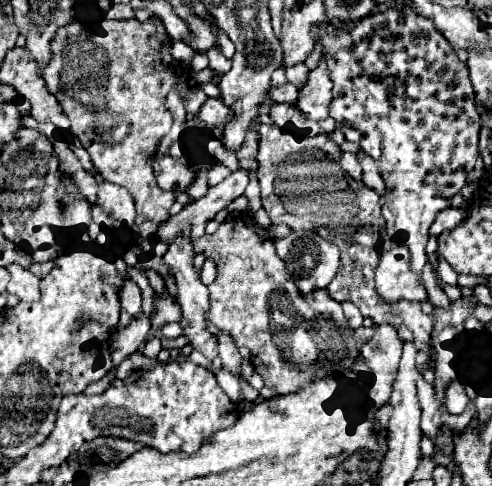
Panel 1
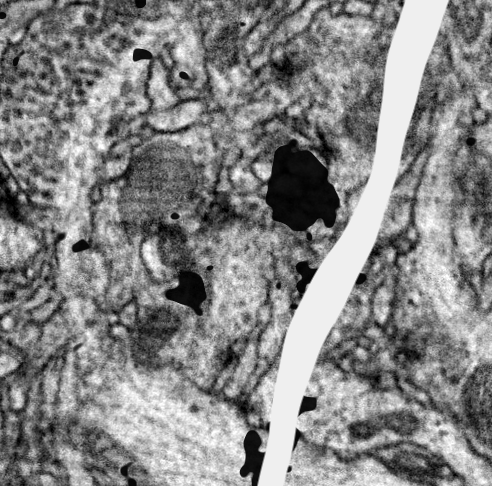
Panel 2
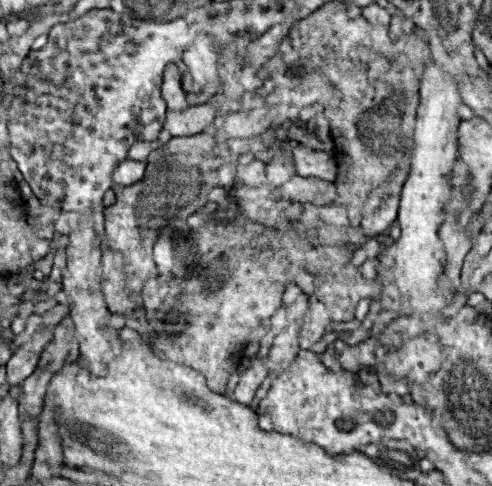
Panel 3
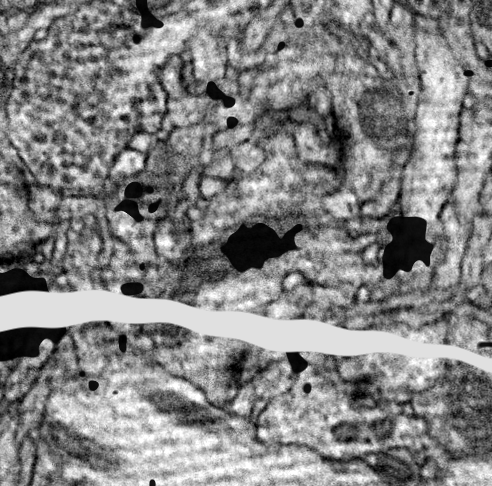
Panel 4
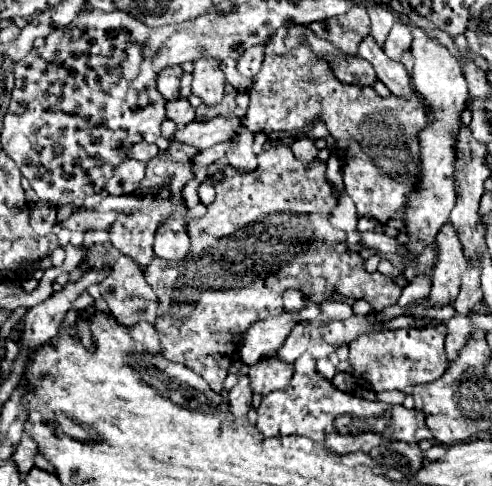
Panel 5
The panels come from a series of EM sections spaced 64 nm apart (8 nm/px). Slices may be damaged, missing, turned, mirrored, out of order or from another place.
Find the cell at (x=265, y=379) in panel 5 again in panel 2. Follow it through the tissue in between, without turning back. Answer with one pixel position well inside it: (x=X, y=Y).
(x=271, y=337)

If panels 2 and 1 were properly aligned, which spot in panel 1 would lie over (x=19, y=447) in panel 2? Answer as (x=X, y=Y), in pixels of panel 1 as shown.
(x=452, y=453)

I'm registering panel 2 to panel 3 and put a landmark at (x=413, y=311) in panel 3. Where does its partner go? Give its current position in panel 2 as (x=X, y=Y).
(x=436, y=318)

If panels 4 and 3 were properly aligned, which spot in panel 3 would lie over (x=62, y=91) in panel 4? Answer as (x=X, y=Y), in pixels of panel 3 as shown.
(x=61, y=101)

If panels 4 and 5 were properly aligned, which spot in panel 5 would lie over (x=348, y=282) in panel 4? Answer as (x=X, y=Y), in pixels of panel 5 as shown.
(x=347, y=296)

